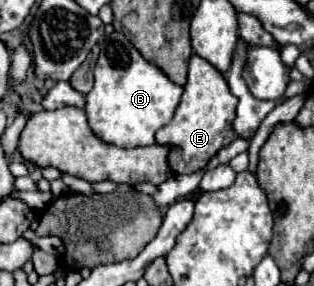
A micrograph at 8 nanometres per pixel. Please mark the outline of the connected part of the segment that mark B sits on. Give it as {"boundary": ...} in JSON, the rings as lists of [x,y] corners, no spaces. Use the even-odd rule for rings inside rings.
{"boundary":[[[112,32],[100,44],[100,56],[94,68],[94,86],[86,94],[84,112],[92,132],[106,144],[136,148],[154,144],[158,128],[166,126],[180,102],[182,88],[170,82],[160,68],[142,58],[124,34]]]}

